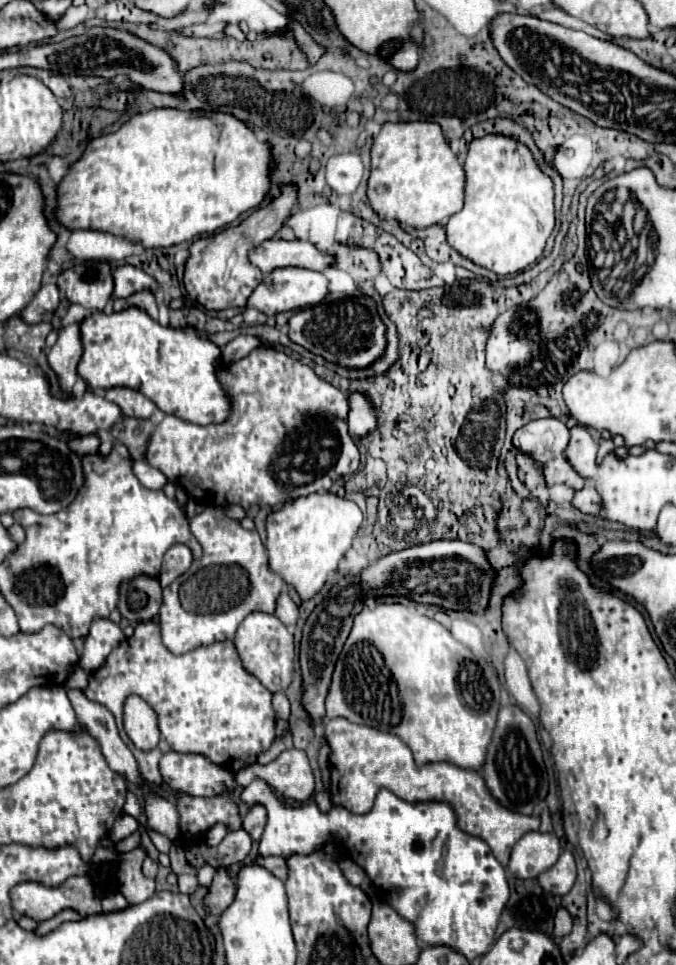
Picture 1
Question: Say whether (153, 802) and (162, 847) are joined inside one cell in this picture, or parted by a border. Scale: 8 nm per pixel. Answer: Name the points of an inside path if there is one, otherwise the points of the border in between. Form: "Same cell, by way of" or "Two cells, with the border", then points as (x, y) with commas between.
Two cells, with the border (148, 827), (151, 830), (158, 832), (159, 834), (167, 836), (167, 838), (169, 838), (169, 840), (173, 842), (173, 845)

